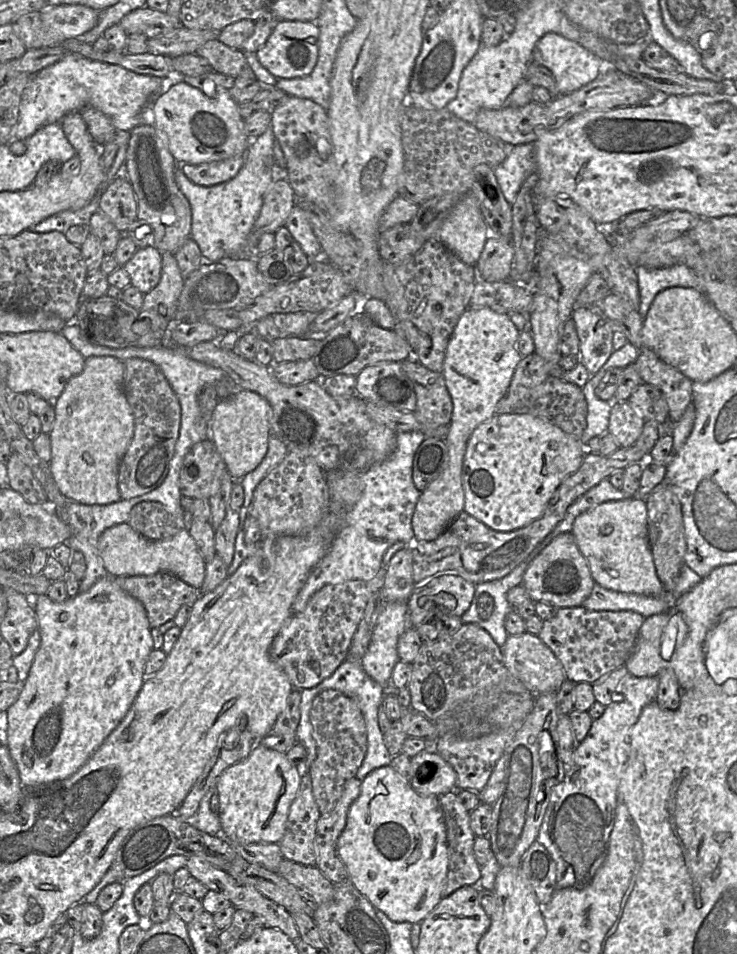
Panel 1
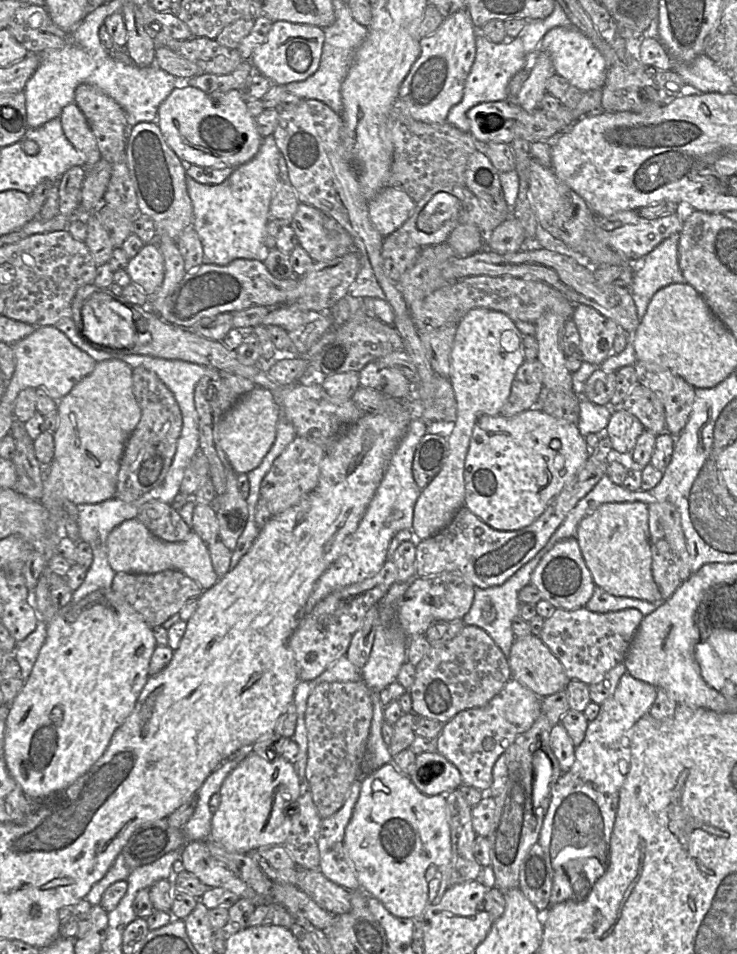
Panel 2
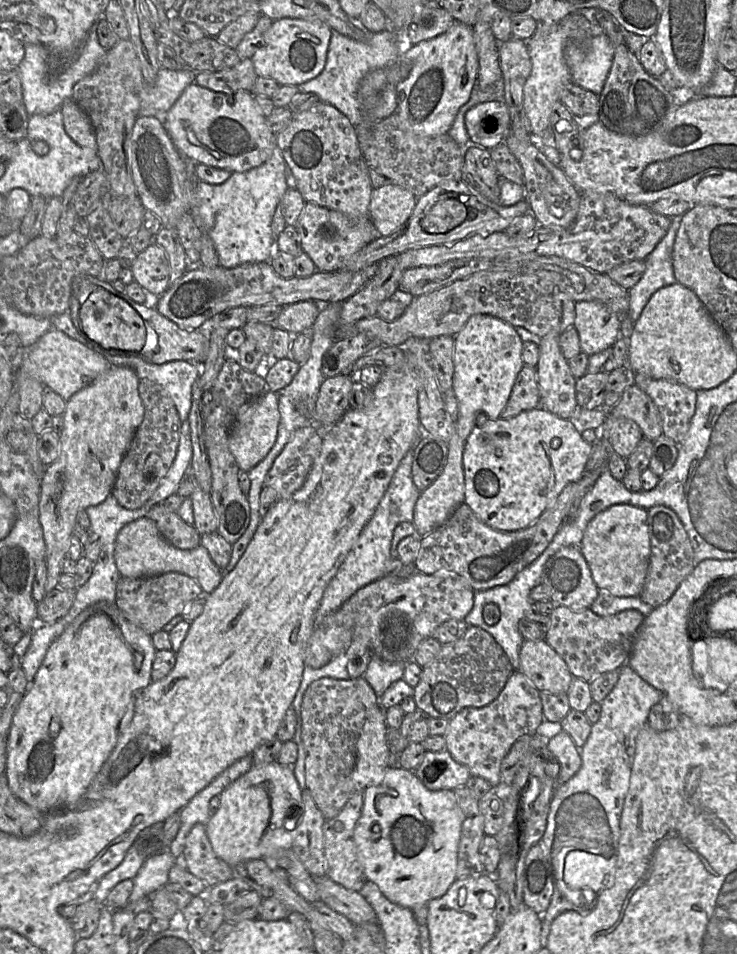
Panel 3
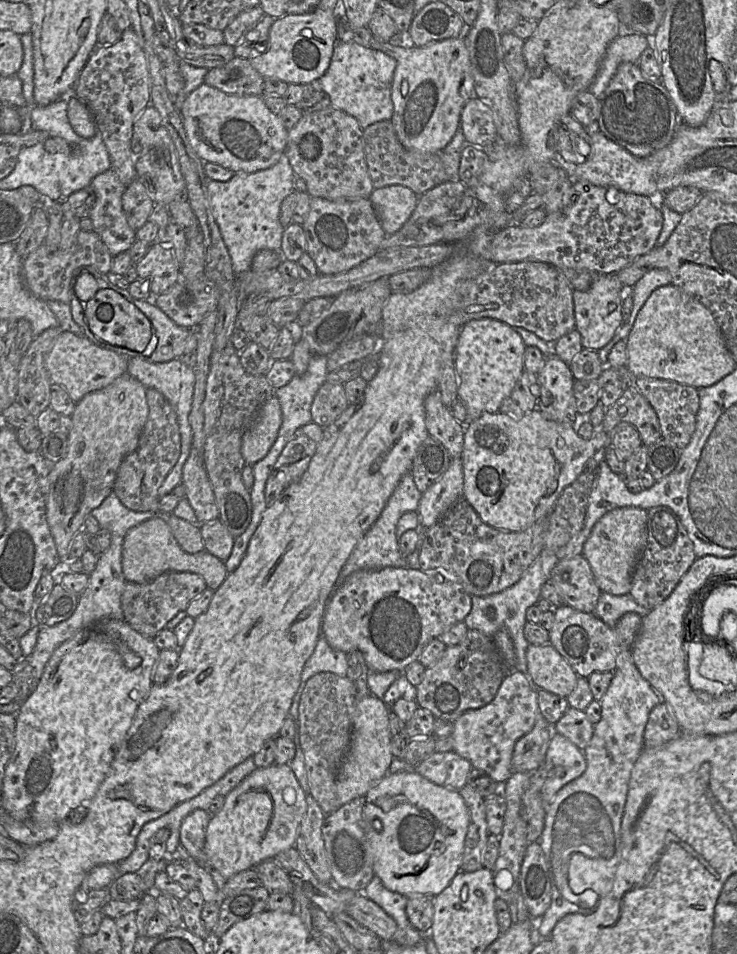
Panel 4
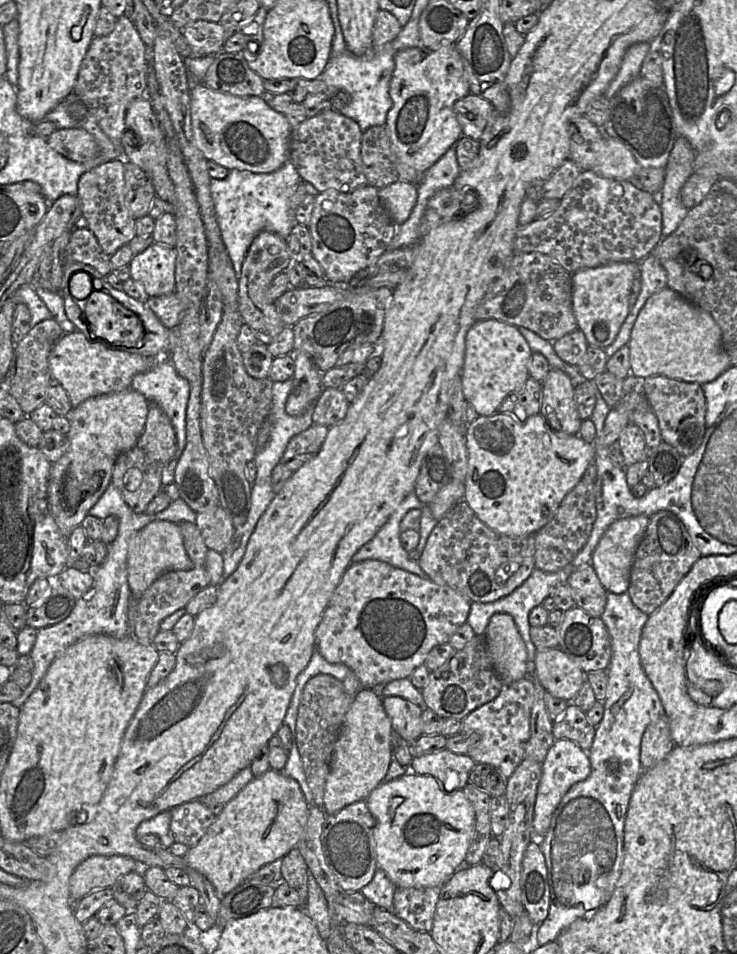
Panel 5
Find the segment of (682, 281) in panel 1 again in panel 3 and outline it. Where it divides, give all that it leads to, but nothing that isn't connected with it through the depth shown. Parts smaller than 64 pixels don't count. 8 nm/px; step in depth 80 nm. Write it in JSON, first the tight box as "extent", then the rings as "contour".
{"extent":[629,232,676,323],"contour":[[[675,232],[644,259],[646,269],[641,279],[629,290],[631,319],[635,323],[652,295],[660,288],[676,283],[672,252]]]}

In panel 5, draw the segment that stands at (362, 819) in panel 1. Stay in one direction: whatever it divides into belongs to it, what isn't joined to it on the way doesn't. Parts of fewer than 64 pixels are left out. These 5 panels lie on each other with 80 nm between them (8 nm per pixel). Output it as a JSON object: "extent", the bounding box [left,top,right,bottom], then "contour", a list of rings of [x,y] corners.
{"extent":[366,771,475,888],"contour":[[[407,771],[403,776],[380,783],[366,799],[374,817],[372,828],[376,861],[397,888],[442,887],[460,865],[466,864],[475,825],[475,812],[463,790],[446,792],[443,784],[431,775],[417,775]]]}

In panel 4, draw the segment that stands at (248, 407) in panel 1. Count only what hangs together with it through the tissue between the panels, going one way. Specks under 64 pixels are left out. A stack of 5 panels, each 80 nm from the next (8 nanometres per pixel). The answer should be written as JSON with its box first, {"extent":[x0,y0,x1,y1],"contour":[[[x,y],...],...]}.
{"extent":[241,395,281,465],"contour":[[[273,395],[263,404],[243,434],[241,453],[246,464],[254,465],[267,455],[276,440],[281,422],[279,400]]]}

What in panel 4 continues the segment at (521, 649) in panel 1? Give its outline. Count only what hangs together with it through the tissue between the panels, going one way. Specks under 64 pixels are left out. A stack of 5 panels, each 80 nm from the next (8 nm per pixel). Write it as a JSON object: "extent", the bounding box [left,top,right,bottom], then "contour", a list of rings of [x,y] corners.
{"extent":[526,644,579,698],"contour":[[[530,644],[526,653],[527,675],[539,689],[566,698],[576,688],[579,676],[552,644]]]}

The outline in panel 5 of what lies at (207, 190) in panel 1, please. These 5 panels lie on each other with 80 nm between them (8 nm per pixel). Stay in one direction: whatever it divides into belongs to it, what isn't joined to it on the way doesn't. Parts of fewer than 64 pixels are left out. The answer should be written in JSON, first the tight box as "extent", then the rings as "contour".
{"extent":[210,160,302,278],"contour":[[[290,160],[270,173],[231,169],[224,179],[211,178],[210,192],[221,238],[237,278],[241,274],[249,246],[261,231],[273,232],[286,239],[297,224],[294,219],[295,212],[289,209],[289,201],[301,181],[302,178]]]}

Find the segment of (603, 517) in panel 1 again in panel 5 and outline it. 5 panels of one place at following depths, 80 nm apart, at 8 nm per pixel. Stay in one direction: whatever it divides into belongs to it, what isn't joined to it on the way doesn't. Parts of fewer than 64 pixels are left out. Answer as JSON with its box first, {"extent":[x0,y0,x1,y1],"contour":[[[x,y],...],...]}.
{"extent":[592,516,650,594],"contour":[[[631,516],[613,522],[603,534],[592,556],[592,565],[605,589],[615,594],[628,592],[636,550],[643,539],[650,517]]]}

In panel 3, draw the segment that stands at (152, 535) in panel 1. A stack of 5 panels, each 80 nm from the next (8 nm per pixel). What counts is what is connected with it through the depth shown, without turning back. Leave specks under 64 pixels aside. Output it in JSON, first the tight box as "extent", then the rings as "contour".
{"extent":[146,504,201,550],"contour":[[[156,504],[146,517],[153,520],[163,538],[181,550],[195,549],[201,545],[201,535],[193,525],[187,524],[175,512]]]}

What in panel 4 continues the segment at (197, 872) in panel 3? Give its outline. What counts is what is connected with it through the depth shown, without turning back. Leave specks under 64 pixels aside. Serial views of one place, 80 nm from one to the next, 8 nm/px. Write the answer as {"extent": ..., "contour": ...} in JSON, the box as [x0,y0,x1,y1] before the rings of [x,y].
{"extent":[180,809,211,869],"contour":[[[197,809],[187,815],[180,827],[180,844],[186,849],[201,867],[209,869],[209,861],[205,854],[206,829],[211,815]]]}

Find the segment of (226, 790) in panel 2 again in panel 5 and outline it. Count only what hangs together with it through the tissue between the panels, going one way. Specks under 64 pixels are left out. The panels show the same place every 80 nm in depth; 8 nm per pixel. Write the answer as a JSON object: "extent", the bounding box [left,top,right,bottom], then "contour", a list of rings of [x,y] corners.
{"extent":[183,769,309,897],"contour":[[[273,769],[250,781],[232,800],[208,828],[198,844],[183,856],[189,867],[204,875],[220,897],[230,893],[261,867],[279,861],[297,846],[307,824],[309,804],[306,802],[297,781],[283,772]]]}

